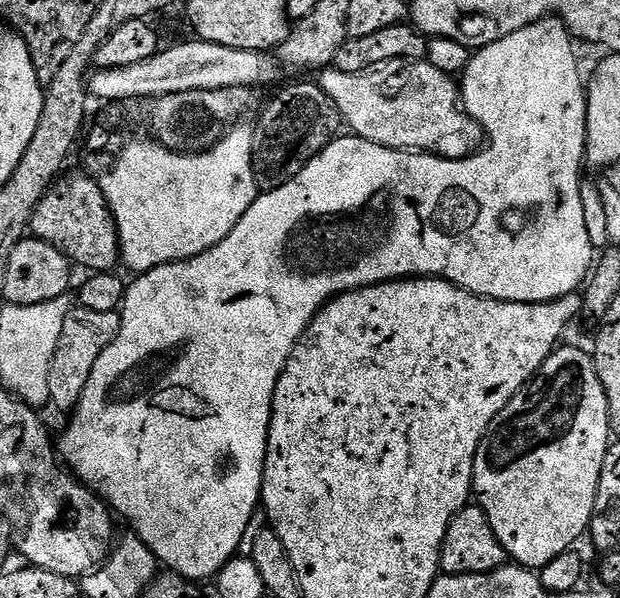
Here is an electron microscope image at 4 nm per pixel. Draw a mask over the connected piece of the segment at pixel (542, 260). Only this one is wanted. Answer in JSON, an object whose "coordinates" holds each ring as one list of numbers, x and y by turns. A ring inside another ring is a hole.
{"coordinates":[[548,17,525,29,517,29,517,33,509,33,509,37,488,47,478,48,472,54,471,62,461,75,461,102,464,111,478,121,485,132,487,144,478,153,468,155,465,159,442,159,440,155,430,153,394,151,358,137,336,137,321,154,309,161,309,165,305,165,305,169,301,169,301,173,297,173,297,177,277,189,259,194,253,205,249,205,245,217,233,225,225,241,192,259,166,263,132,278,135,280,132,283,130,280,123,296,119,316,121,329,103,350,101,357,97,357,97,365,93,365,93,373,89,373,89,385,85,385,81,401,77,401,74,411,70,412,68,419,71,420,63,436,57,439,58,454,75,478,90,487,112,512,119,514,120,511,131,522,130,530,145,545,149,545,151,551,167,551,171,559,187,559,185,574,188,579,210,580,236,557,241,548,241,537,245,537,245,529,260,506,271,406,277,381,293,349,330,299,336,299,346,291,356,291,378,283,394,283,396,279,408,277,444,279,474,295,500,299,502,303,551,303,563,295,576,294,592,270,593,248,589,241,585,212,581,210,579,176,585,171,587,153,587,93,585,75,579,72,579,63,575,60,571,43,573,36,567,26,559,19]]}

